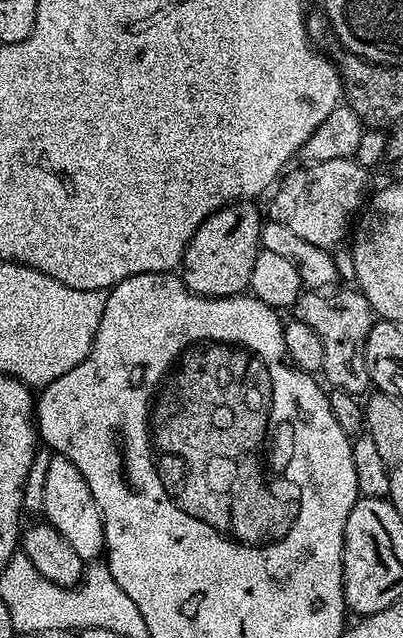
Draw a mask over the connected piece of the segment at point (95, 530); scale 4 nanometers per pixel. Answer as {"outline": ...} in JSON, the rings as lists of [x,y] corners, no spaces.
{"outline":[[[56,453],[48,461],[43,515],[46,522],[56,528],[81,559],[93,561],[104,552],[105,526],[102,525],[95,497],[92,496],[91,489],[87,488],[86,479],[79,469]]]}

